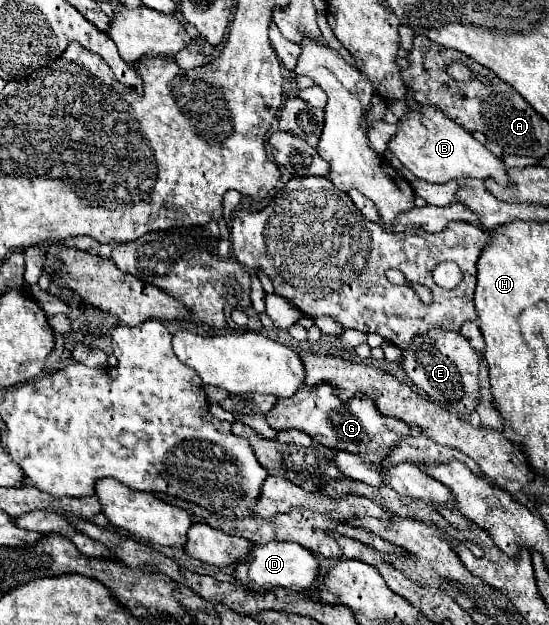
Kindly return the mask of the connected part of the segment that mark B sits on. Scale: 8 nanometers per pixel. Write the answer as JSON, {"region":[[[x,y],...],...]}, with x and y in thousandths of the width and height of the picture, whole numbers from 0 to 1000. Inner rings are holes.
{"region":[[[796,173],[749,176],[741,189],[727,195],[723,218],[712,221],[709,240],[723,256],[745,269],[763,288],[785,294],[811,294],[832,285],[898,285],[905,294],[931,294],[916,256],[894,246],[876,227],[869,227],[847,205],[836,205],[825,192],[814,192]]]}

